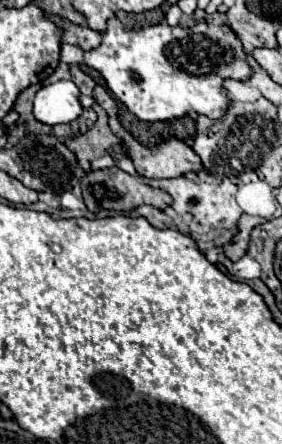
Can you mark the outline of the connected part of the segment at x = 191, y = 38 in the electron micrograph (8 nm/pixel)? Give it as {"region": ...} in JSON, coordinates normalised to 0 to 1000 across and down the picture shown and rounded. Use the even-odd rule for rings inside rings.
{"region":[[[397,41],[362,72],[362,99],[348,108],[298,117],[227,99],[213,135],[234,144],[305,144],[362,162],[397,212],[511,275],[589,275],[652,261],[695,266],[709,257],[780,270],[816,239],[787,185],[801,176],[851,185],[894,176],[872,117],[823,63],[738,50],[681,63],[553,54],[496,68],[447,68],[418,41]]]}

